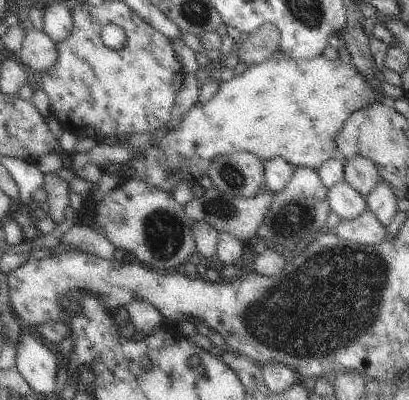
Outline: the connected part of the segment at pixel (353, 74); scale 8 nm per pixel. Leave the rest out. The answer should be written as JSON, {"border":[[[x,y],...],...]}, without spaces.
{"border":[[[323,54],[319,56],[314,56],[309,60],[293,60],[290,59],[274,59],[268,58],[264,61],[261,61],[259,64],[256,64],[253,67],[248,67],[244,73],[232,76],[230,80],[219,81],[219,88],[213,99],[210,99],[206,103],[196,102],[190,109],[183,115],[183,121],[180,122],[180,125],[173,129],[171,132],[168,132],[160,141],[157,142],[155,146],[152,146],[150,149],[142,152],[141,159],[135,160],[133,164],[127,164],[129,171],[123,176],[123,183],[128,179],[138,179],[144,180],[146,183],[149,183],[151,186],[159,187],[160,189],[166,190],[167,192],[173,193],[175,186],[181,180],[186,180],[191,184],[197,184],[198,178],[206,174],[209,168],[209,165],[213,162],[213,159],[220,154],[229,154],[232,152],[250,152],[254,155],[257,155],[264,162],[266,160],[281,157],[284,158],[290,165],[293,165],[294,169],[297,167],[307,167],[317,170],[323,163],[326,163],[330,158],[338,158],[337,153],[337,143],[336,136],[342,131],[344,124],[348,121],[348,118],[357,111],[360,111],[362,108],[367,108],[376,102],[381,102],[380,93],[372,87],[372,83],[366,79],[366,77],[358,71],[354,63],[345,63],[341,61],[340,58],[330,60],[324,57]]]}

